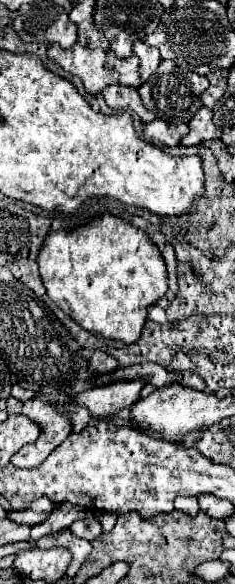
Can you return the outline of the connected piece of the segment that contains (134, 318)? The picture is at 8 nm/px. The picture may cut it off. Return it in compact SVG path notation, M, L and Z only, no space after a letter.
M104 213L78 229L46 235L36 259L48 297L86 331L134 343L146 323L146 309L164 297L168 275L148 233Z

